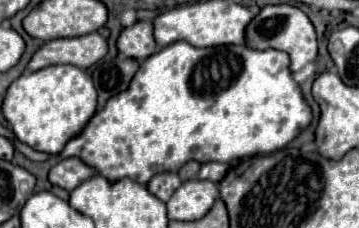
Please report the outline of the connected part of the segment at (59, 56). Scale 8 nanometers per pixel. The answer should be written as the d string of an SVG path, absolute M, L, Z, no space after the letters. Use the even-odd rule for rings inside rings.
M93 32L77 38L57 38L41 44L27 64L27 72L41 70L51 64L73 64L89 68L107 54L107 40Z

